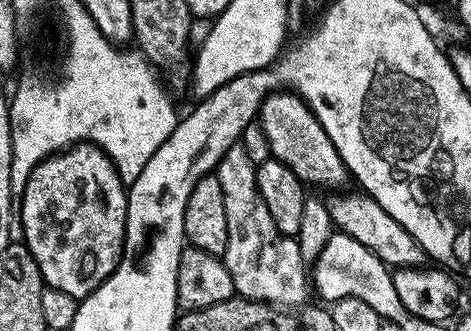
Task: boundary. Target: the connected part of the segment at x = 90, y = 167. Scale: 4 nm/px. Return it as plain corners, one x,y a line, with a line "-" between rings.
80,142
74,148
66,148
64,152
56,152
48,160
42,160
36,168
30,169
26,181
27,185
21,197
23,205
20,208
18,205
17,208
18,223
19,220
23,223
22,243
26,244
33,254
33,258
43,275
44,285
48,288
65,290
65,294
73,294
73,298
80,301
93,290
97,290
97,286
101,286
101,282
105,282
105,278
109,278
109,274
113,274
113,270
119,265
119,256
123,253
123,239
125,238
125,226
127,225
127,188
122,178
117,174
117,170
110,158
100,148
95,147
94,144
86,142

